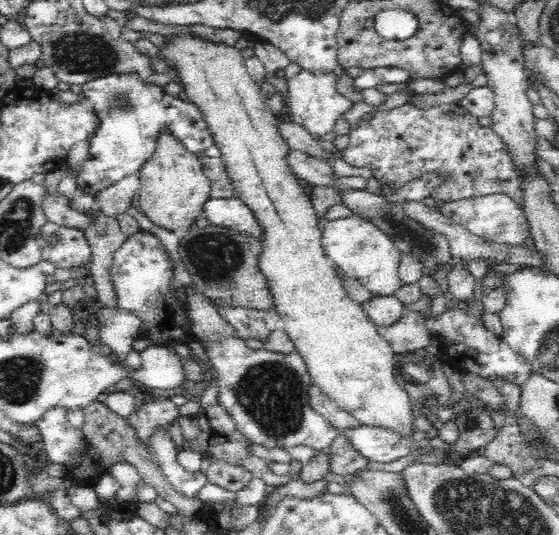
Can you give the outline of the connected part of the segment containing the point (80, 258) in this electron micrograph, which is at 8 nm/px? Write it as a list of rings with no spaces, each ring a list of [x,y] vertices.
[[[47,222],[40,231],[41,235],[59,234],[59,243],[55,247],[42,247],[40,258],[52,263],[55,268],[69,269],[87,276],[90,252],[82,242],[82,236],[76,229]]]

